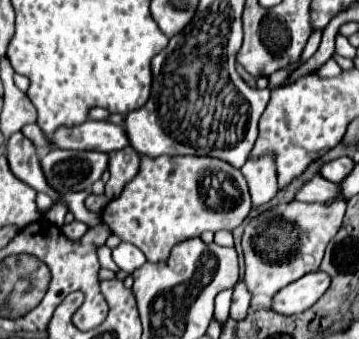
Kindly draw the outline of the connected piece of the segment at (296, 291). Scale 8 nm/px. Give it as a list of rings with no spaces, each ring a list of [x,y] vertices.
[[[314,271],[302,279],[286,285],[274,295],[272,309],[282,315],[298,315],[310,309],[330,287],[330,275],[324,271]]]

